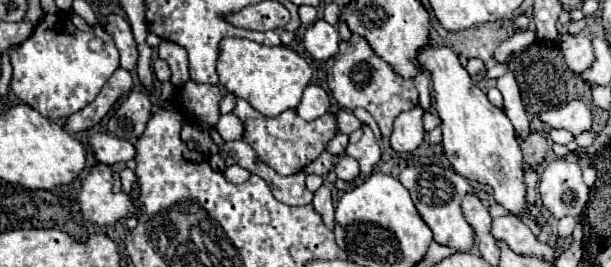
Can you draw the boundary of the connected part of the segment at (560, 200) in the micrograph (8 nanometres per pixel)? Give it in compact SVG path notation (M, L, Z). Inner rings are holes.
M557 159L553 163L549 163L545 167L545 171L541 173L539 179L539 197L541 197L541 205L555 217L579 217L587 199L589 199L589 187L583 183L581 179L581 167L577 161L571 159Z

